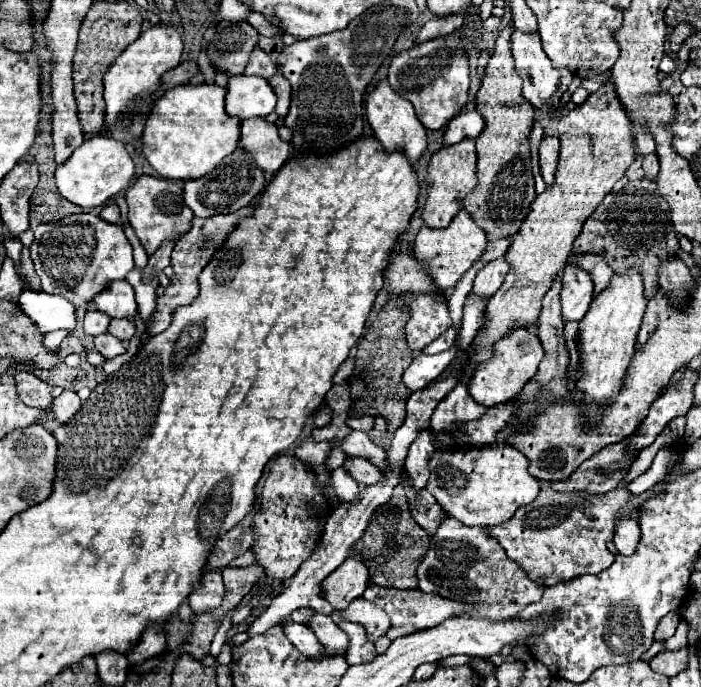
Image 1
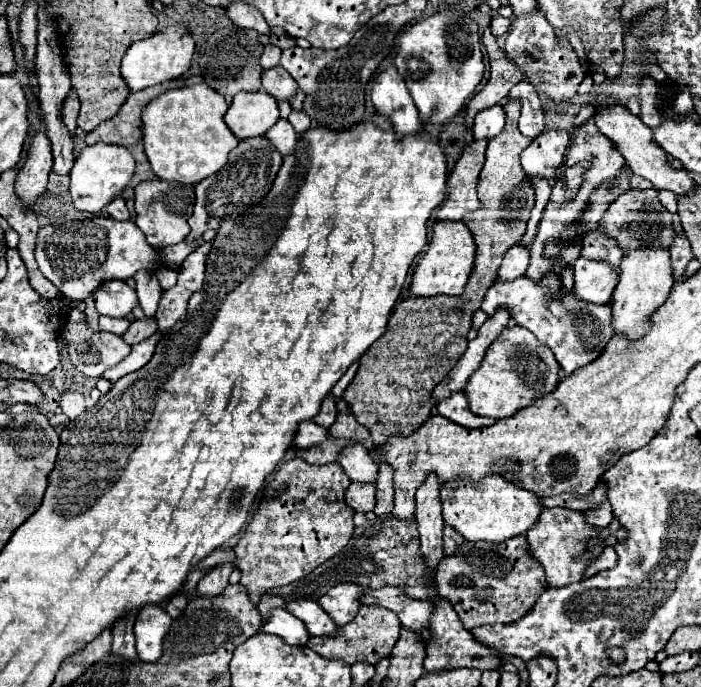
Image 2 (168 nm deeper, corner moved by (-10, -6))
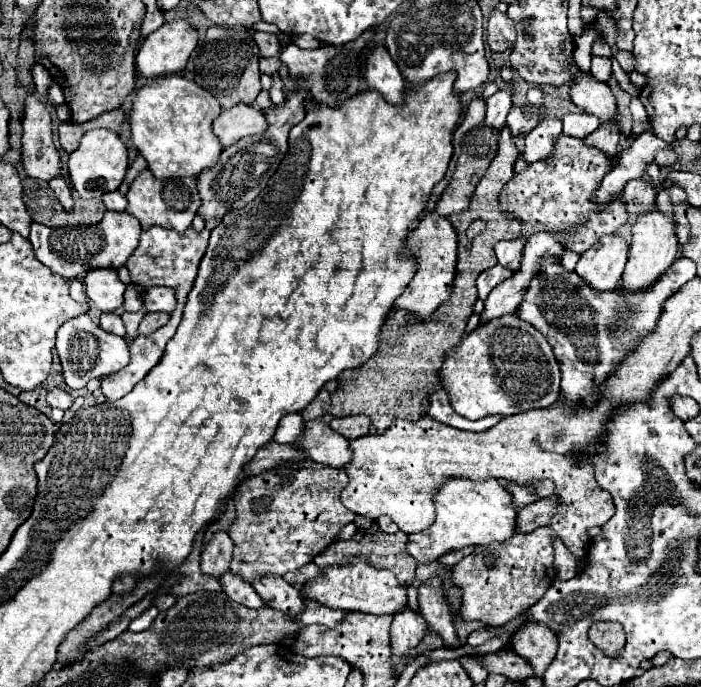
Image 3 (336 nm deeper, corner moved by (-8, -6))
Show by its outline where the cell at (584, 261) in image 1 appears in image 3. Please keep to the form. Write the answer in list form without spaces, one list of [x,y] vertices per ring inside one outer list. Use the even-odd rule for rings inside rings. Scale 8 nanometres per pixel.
[[[560,135],[555,149],[543,161],[531,163],[523,173],[515,175],[501,191],[501,207],[513,211],[523,221],[523,237],[529,237],[537,231],[549,233],[577,229],[577,233],[567,241],[567,249],[575,253],[585,253],[591,249],[601,235],[617,235],[619,227],[625,225],[627,213],[621,205],[621,197],[615,197],[605,211],[597,211],[591,203],[595,187],[601,183],[609,165],[617,161],[615,157],[605,157],[599,149],[583,145],[581,139]]]

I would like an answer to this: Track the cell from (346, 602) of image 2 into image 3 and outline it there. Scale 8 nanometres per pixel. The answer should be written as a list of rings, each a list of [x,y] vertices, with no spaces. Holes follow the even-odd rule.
[[[305,599],[305,613],[297,617],[303,625],[325,625],[325,627],[335,627],[345,619],[347,611],[341,609],[331,609],[327,605],[321,605],[313,599]]]

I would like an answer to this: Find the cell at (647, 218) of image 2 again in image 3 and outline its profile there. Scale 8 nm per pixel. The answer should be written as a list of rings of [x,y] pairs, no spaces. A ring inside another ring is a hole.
[[[637,179],[625,185],[625,189],[621,191],[621,199],[629,215],[643,215],[655,207],[655,191],[651,183],[643,179]]]

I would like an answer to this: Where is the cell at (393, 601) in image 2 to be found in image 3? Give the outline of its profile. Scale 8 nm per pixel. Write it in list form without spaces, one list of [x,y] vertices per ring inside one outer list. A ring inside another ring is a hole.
[[[353,561],[353,565],[345,565],[341,569],[323,569],[319,577],[305,583],[301,595],[333,609],[361,611],[371,615],[393,615],[407,607],[407,593],[399,585],[397,577],[393,577],[393,573],[389,571],[369,569],[369,565],[365,565],[363,561]]]

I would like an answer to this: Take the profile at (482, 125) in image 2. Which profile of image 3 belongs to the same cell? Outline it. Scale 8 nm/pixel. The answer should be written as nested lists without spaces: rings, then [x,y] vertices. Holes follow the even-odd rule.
[[[501,89],[495,95],[491,95],[487,101],[487,115],[483,125],[491,129],[501,129],[505,125],[505,117],[511,107],[511,89]]]

